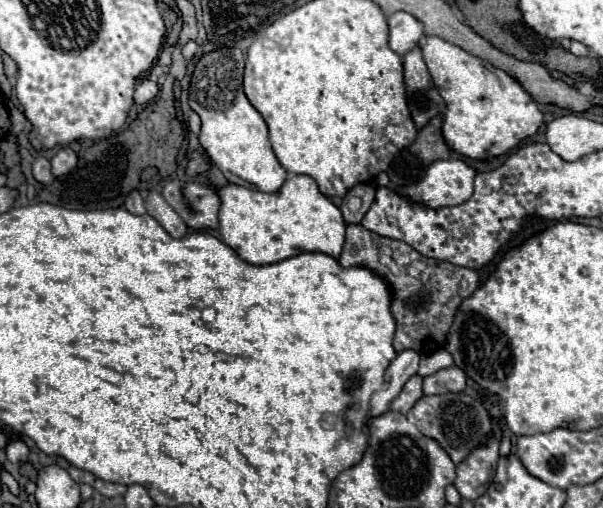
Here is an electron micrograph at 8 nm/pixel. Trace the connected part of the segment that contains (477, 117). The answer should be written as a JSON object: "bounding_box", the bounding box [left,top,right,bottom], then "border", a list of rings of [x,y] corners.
{"bounding_box":[420,35,542,159],"border":[[[434,35],[422,39],[420,51],[422,51],[424,63],[432,75],[432,81],[446,103],[446,115],[444,115],[444,123],[442,123],[444,139],[460,155],[470,157],[470,159],[498,157],[498,155],[508,153],[510,149],[518,147],[522,139],[532,137],[538,131],[538,127],[542,125],[542,113],[540,113],[538,105],[532,101],[530,93],[526,93],[526,89],[522,89],[522,85],[518,85],[518,81],[514,81],[502,69],[496,69],[490,63],[486,63],[486,61],[466,53],[464,49],[460,49],[440,37],[434,37]]]}

